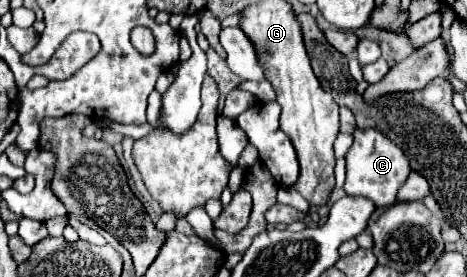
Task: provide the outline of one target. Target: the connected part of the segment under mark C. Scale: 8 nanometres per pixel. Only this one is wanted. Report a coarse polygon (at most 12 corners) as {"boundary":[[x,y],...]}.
{"boundary":[[356,128],[346,194],[396,204],[408,156],[376,128]]}

